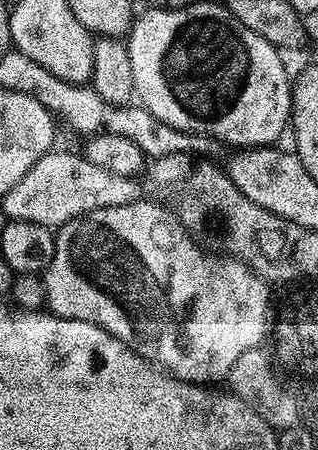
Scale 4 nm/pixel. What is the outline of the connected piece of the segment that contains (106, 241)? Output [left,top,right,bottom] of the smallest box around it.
[42,201,272,385]

